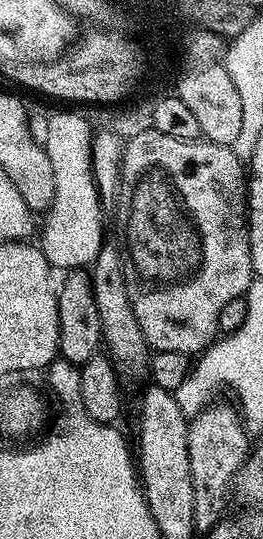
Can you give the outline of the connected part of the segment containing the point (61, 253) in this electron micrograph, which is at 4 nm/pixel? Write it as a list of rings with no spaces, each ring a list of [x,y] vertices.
[[[69,111],[73,112],[57,112],[47,118],[47,134],[43,141],[43,147],[51,162],[52,174],[55,179],[55,198],[52,199],[52,206],[43,216],[45,222],[41,240],[39,239],[39,247],[44,257],[47,258],[50,267],[75,270],[82,266],[92,265],[105,243],[105,237],[103,237],[103,215],[105,212],[101,206],[100,198],[98,198],[98,190],[94,182],[93,163],[90,158],[93,126],[90,126],[85,117],[75,113],[78,111]]]

